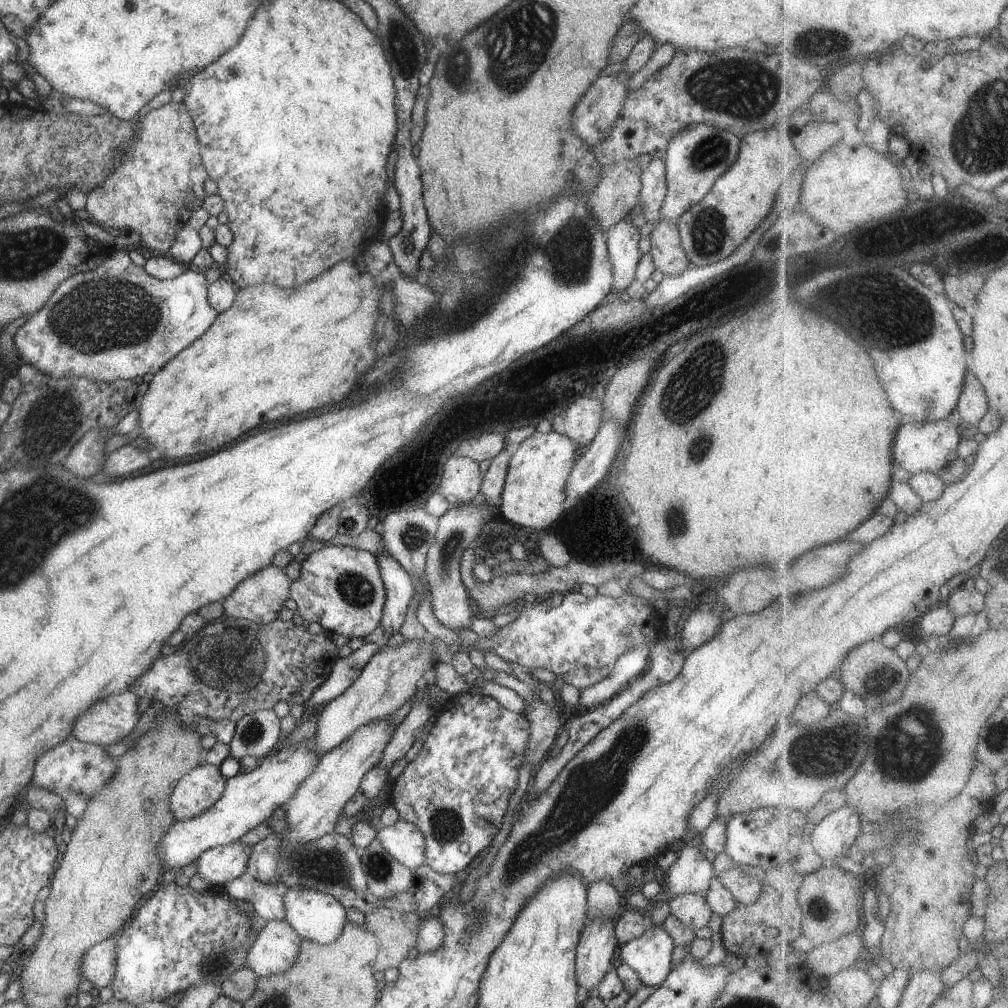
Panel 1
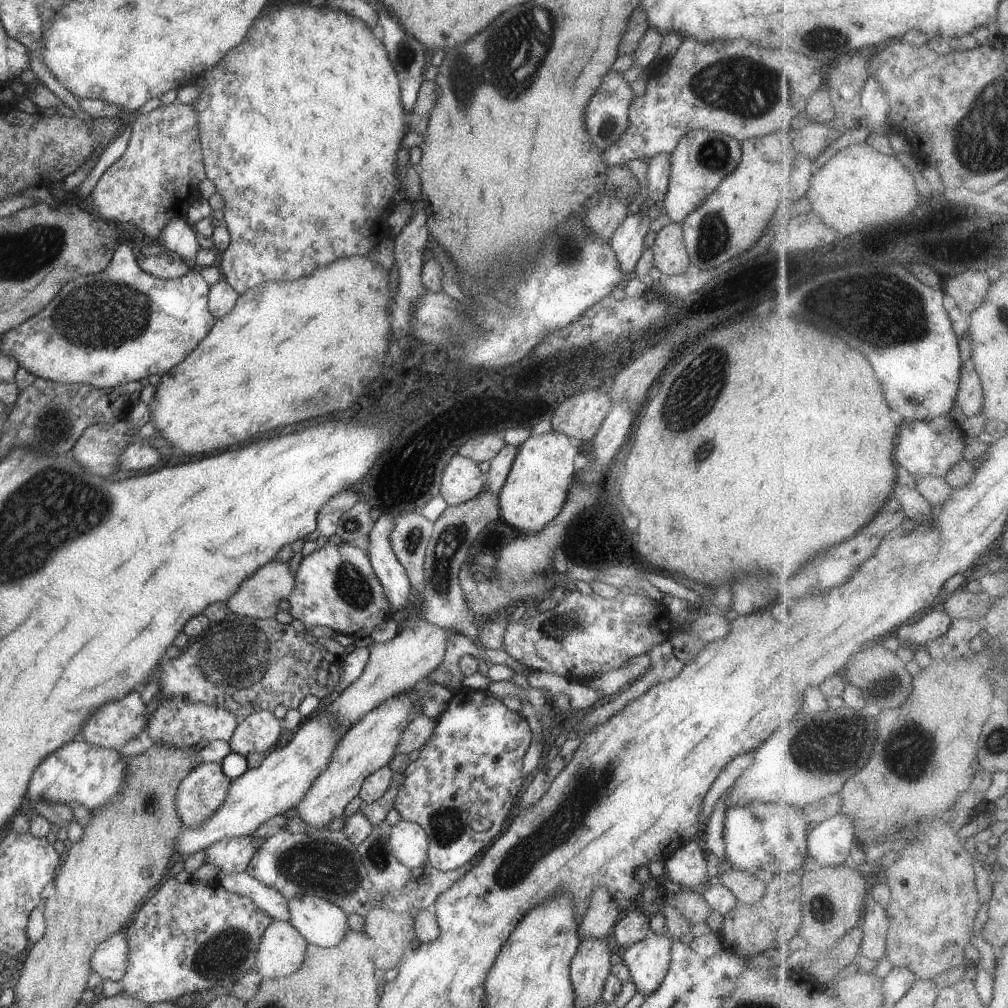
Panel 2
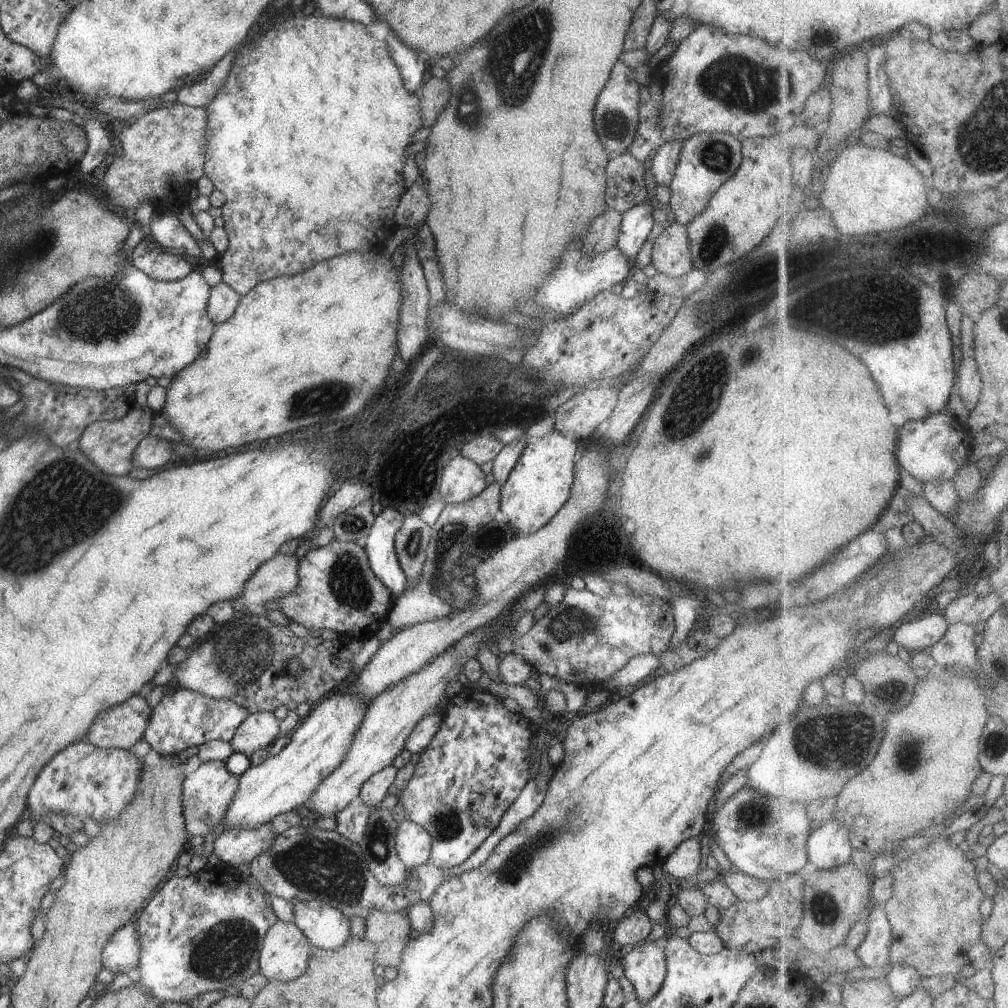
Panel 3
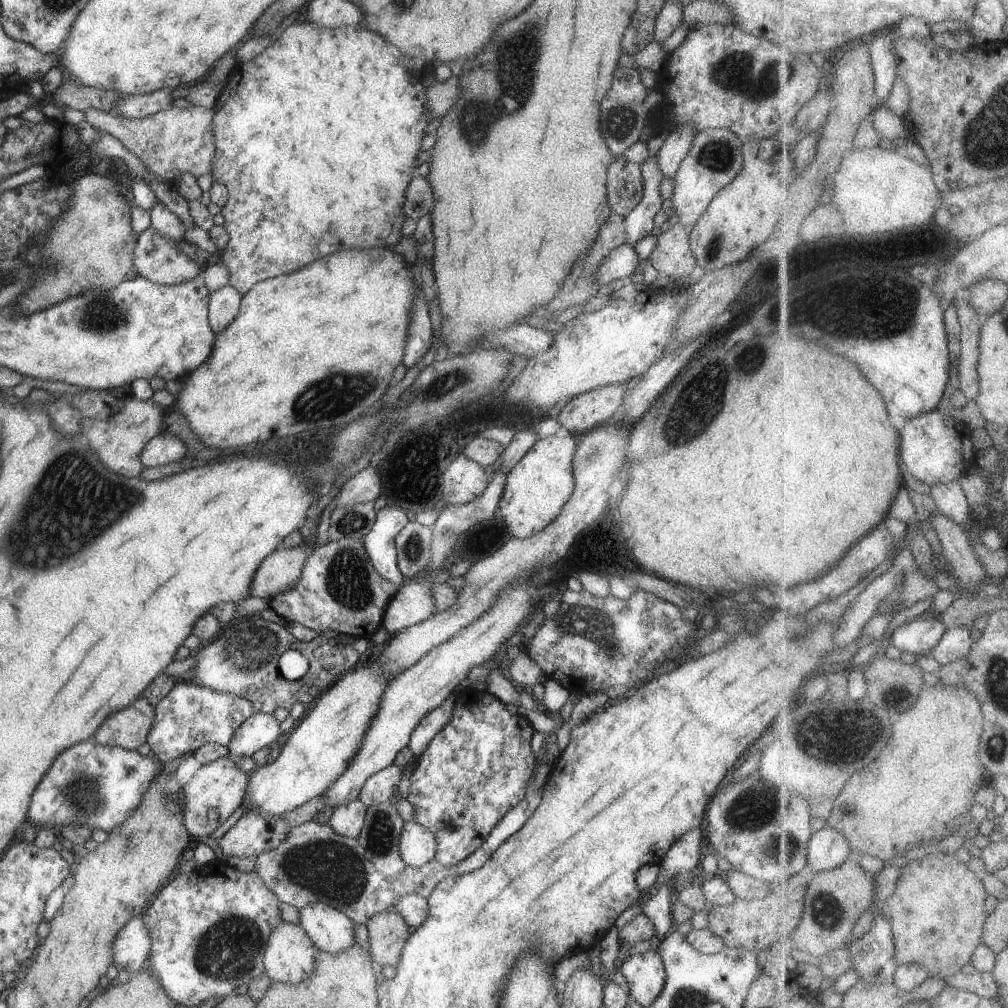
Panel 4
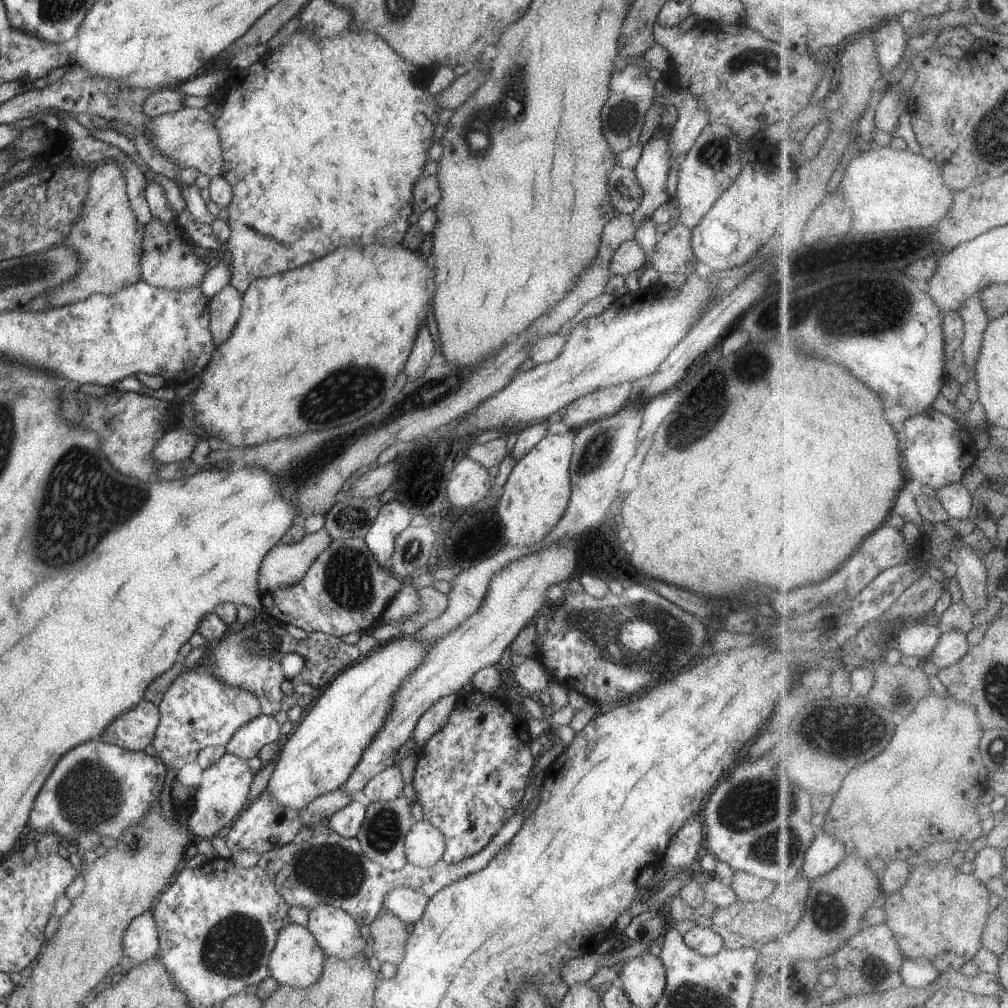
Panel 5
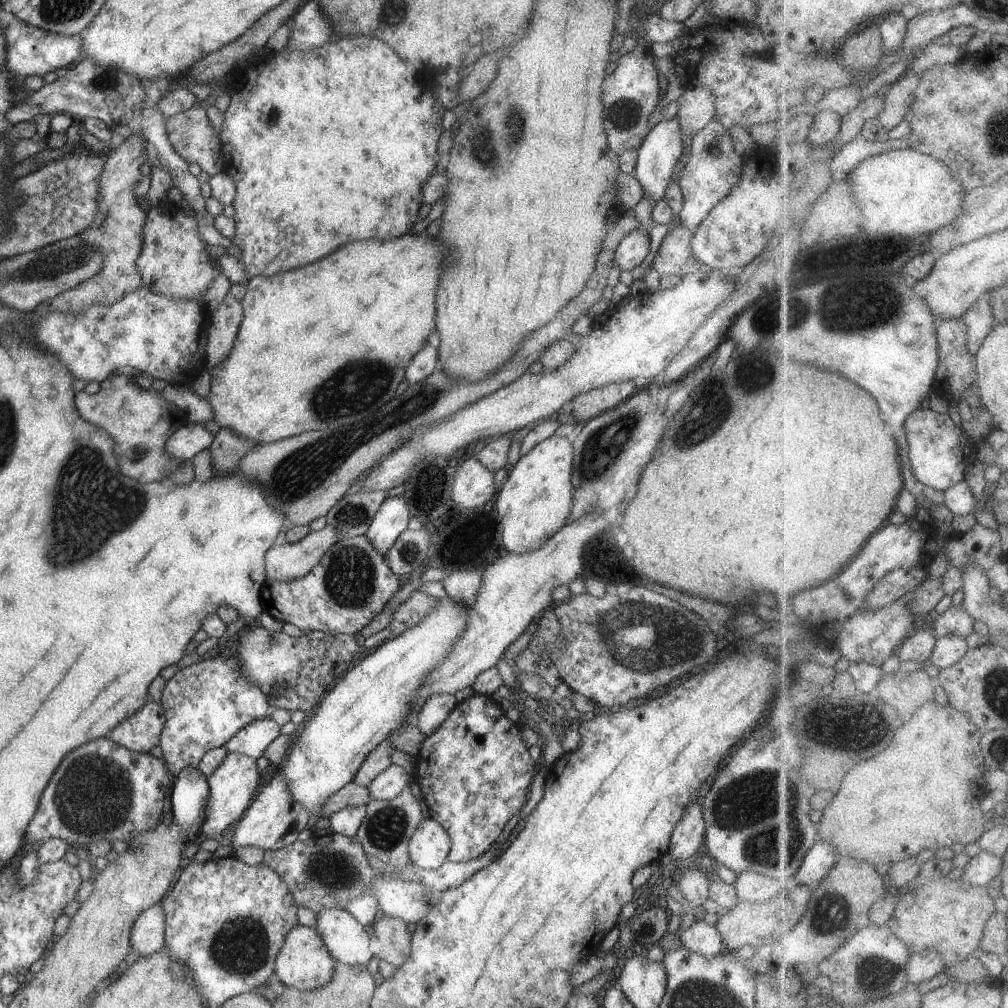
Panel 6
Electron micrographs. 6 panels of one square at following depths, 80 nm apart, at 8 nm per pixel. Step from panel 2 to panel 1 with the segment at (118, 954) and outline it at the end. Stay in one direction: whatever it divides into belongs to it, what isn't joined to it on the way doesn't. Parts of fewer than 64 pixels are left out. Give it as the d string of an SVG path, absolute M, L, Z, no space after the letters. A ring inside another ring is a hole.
M118 936L100 941L89 948L82 957L81 973L98 989L108 986L115 979Z

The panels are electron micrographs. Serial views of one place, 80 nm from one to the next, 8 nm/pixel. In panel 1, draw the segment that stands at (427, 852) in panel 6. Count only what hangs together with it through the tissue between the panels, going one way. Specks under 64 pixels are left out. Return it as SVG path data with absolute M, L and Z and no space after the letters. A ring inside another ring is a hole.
M399 820L392 826L382 826L377 837L380 846L405 867L414 871L426 863L424 833L415 824Z

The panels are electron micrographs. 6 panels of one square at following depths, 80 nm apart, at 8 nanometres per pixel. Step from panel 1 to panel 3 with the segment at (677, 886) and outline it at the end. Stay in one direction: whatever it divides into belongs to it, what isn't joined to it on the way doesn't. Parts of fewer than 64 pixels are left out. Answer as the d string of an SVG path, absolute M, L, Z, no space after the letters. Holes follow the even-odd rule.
M690 837L683 840L660 865L670 880L680 878L684 884L696 884L698 872L705 867L699 838Z

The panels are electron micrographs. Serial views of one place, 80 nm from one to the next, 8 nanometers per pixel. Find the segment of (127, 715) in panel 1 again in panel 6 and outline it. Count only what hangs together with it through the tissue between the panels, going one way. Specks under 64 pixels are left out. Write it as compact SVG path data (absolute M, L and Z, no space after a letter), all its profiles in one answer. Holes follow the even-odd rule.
M155 700L146 702L135 714L122 720L107 737L114 744L136 753L148 753L158 746L164 730L164 710Z

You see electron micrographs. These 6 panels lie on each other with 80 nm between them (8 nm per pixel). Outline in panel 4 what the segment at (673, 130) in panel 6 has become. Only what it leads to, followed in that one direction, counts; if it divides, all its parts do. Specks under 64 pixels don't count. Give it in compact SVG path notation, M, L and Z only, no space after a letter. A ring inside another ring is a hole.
M657 154L646 158L640 165L643 197L642 200L624 217L627 242L634 246L655 226L654 217L667 201L660 195L660 182L665 176L661 173Z

